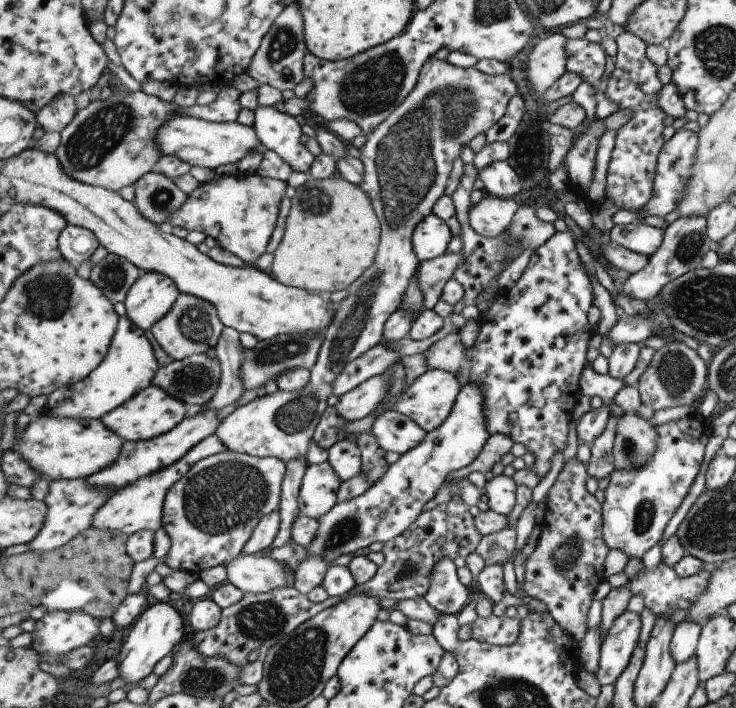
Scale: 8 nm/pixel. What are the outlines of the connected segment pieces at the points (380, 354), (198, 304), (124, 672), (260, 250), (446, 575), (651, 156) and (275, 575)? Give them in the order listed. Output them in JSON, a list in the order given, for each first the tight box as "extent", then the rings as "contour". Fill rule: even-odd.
[{"extent":[334,344,402,397],"contour":[[[378,344],[346,366],[334,384],[334,394],[342,397],[369,378],[385,373],[402,360],[401,354],[385,344]]]},{"extent":[150,293,226,361],"contour":[[[180,293],[174,308],[166,314],[165,318],[150,328],[164,352],[175,361],[215,349],[225,329],[226,326],[222,318],[219,318],[215,306],[202,298],[185,293]]]},{"extent":[119,600,185,688],"contour":[[[171,600],[164,602],[164,601],[152,601],[152,604],[150,604],[144,611],[143,614],[138,618],[137,622],[132,626],[132,628],[129,630],[129,634],[126,638],[126,641],[122,644],[121,652],[119,653],[120,656],[120,663],[121,663],[121,672],[120,676],[124,679],[124,684],[121,688],[123,688],[125,685],[127,686],[135,686],[139,687],[138,684],[145,678],[145,676],[149,676],[151,672],[154,672],[155,665],[162,659],[165,658],[168,654],[174,653],[175,650],[178,648],[178,646],[184,641],[185,638],[185,616],[182,612],[178,612],[178,610],[171,606],[170,603]]]},{"extent":[167,174,287,266],"contour":[[[259,174],[245,176],[221,175],[218,179],[199,183],[189,194],[188,201],[167,222],[171,226],[181,226],[188,232],[198,230],[205,236],[220,242],[220,246],[239,258],[245,259],[248,265],[255,266],[259,256],[267,252],[267,244],[273,236],[279,208],[287,192],[285,181],[264,177]]]},{"extent":[424,557,472,616],"contour":[[[443,557],[437,562],[430,576],[430,587],[428,593],[424,596],[427,602],[440,610],[443,614],[447,613],[456,616],[470,601],[472,588],[466,587],[459,578],[457,564],[452,558]]]},{"extent":[605,32,665,210],"contour":[[[622,32],[615,38],[618,52],[612,76],[607,84],[605,96],[618,108],[630,108],[633,112],[632,119],[619,128],[615,146],[612,150],[611,160],[607,169],[607,198],[617,207],[626,210],[639,210],[650,200],[653,192],[653,168],[655,158],[661,154],[661,120],[665,113],[655,106],[656,94],[661,90],[662,84],[657,79],[656,66],[653,66],[644,50],[646,43],[636,34]]]},{"extent":[225,554,296,593],"contour":[[[269,554],[239,555],[234,561],[225,565],[227,582],[238,586],[244,593],[268,593],[277,589],[296,586],[296,574],[288,567],[288,562],[273,560]]]}]

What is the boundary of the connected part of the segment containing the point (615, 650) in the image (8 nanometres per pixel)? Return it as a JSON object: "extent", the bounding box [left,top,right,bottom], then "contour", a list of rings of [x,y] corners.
{"extent":[598,611,642,684],"contour":[[[627,611],[617,618],[602,642],[598,682],[616,684],[622,672],[630,665],[631,657],[640,643],[642,621],[637,612]]]}

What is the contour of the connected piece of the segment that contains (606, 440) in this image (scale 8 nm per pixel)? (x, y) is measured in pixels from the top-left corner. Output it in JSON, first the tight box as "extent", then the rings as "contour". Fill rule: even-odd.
{"extent":[587,417,619,480],"contour":[[[611,417],[607,428],[594,440],[590,447],[591,457],[587,466],[588,473],[598,480],[609,479],[617,468],[614,448],[619,418]]]}

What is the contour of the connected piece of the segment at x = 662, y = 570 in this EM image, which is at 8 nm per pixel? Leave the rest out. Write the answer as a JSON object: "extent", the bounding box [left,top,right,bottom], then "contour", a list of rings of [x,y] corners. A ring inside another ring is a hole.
{"extent":[629,562,710,616],"contour":[[[660,562],[653,572],[640,567],[639,576],[631,580],[629,588],[634,596],[641,594],[644,607],[657,616],[671,608],[688,609],[706,589],[709,577],[710,572],[701,571],[679,578],[673,567]]]}

